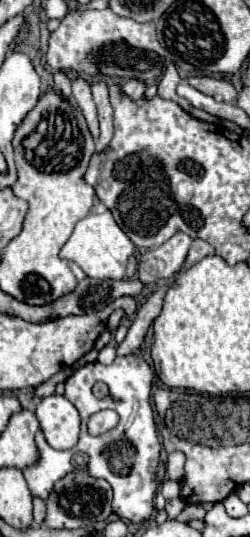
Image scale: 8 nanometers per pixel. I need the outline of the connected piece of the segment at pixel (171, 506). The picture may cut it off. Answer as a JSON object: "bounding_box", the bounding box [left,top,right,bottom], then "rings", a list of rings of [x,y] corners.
{"bounding_box":[165,497,185,519],"rings":[[[181,497],[168,500],[165,506],[165,510],[168,514],[168,519],[176,519],[177,515],[179,515],[179,513],[184,509],[185,506],[185,502]]]}

